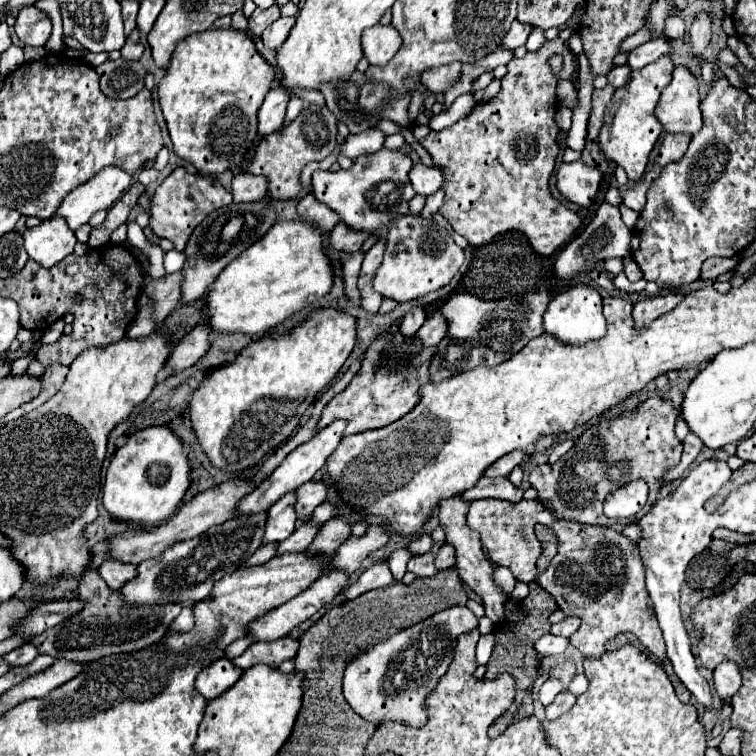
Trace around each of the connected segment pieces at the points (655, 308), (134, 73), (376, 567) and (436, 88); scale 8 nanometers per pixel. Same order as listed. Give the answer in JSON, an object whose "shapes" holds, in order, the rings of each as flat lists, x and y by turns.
{"shapes":[[[664,293,656,297,648,297,644,301,634,303,632,317,634,317,634,327,636,329,646,329,652,321,656,321,660,315,668,313,682,301,682,295,678,293]],[[104,61,96,67,100,89,108,99,130,99,144,87,144,67,140,61]],[[376,561,374,565,370,565,368,569,362,571,362,575,358,577,358,581,354,585,350,585,350,589,346,591,346,599,354,599,366,591,372,591,372,589,380,589,380,587,386,587,394,581,392,577,392,571,388,567,386,561]],[[450,63,444,67,436,67,430,69,422,75,422,83,428,85,428,89,432,93,446,93,448,89,452,89,452,85,456,85,456,81,460,81,460,73,462,73,462,63]]]}

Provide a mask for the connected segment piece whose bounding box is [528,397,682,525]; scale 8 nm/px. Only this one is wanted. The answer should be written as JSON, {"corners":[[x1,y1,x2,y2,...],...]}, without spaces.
{"corners":[[650,397,640,405,640,409,586,429,574,447,550,465,552,475,546,475,546,465,534,467,528,477,530,485,538,491,542,505,546,505,558,519,570,519,586,525,614,525,614,519,608,519,602,513,602,501,618,485,642,477,648,481,649,492,645,506,634,518,638,521,654,505,666,471,680,463,682,443,674,435,674,423,676,409,672,403,660,397]]}

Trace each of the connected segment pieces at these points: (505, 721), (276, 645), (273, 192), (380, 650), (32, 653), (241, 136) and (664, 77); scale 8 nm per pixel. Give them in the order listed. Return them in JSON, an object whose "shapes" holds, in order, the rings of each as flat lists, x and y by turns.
{"shapes":[[[532,581,530,583,530,593,528,593,528,597,520,603,520,607,518,607,518,611,522,613,522,619,520,621,504,621,504,623,500,623,498,627,496,627,496,645,494,645,494,649,492,649,492,657,490,657,490,661,488,661,488,665,486,665,486,675,484,675,484,679,496,679,496,675,500,675,500,673,510,673,510,675,514,675,514,679,516,679,516,699,512,701,512,705,510,705,510,709,508,711,504,711,502,713,502,717,500,719,496,719,492,725,490,725,490,737,498,737,508,725,512,725,512,723,516,723,516,721,520,721,522,717,526,717,526,715,532,715,532,685,534,685,534,679,538,677,538,665,540,665,540,655,536,655,534,653,534,643,542,637,542,635,546,635,546,633,550,633,550,613,556,609,558,605,556,605,556,601,554,601,554,597,550,595,550,593,546,593,540,585,538,585,538,581]],[[282,637,282,639,276,639,272,643,252,643,232,663,242,671,246,671,258,663,264,663,272,669,278,669,280,663,294,659,296,651,298,651,298,641,292,637]],[[306,105,302,113,282,133,272,133,258,143,248,163,248,173,266,177,270,199,294,199,302,189,300,171,312,161,326,159,336,149,336,135,336,117,328,109,320,109,318,105]],[[466,607,444,609,400,633,374,649,358,655,344,673,344,697,352,709,366,721,406,721,412,727,424,725,428,719,424,697,434,689,436,681,446,673,456,637,478,627,478,617]],[[24,643,22,647,16,647,14,651,6,653,6,655,4,655,4,661,8,661,8,665,14,669,14,667,18,667,18,665,30,663,36,655,38,655,36,647,34,647,32,643]],[[208,29,178,43,164,79,158,85,158,101,178,157,190,161,202,175,240,169,246,153,258,139,258,109,276,79,274,67,260,55,254,39,240,29]],[[660,57,658,61,632,71,630,79,626,83,624,89,618,89,618,105,612,113,612,125,603,124,599,134,600,151,604,153,604,157,612,163,616,163,618,167,622,167,628,175,628,179,634,183,636,179,642,177,646,163,648,163,648,155,656,143,656,139,662,133,662,125,660,121,654,117,654,107,662,95,662,89,670,83,672,79,672,59,670,57]]]}

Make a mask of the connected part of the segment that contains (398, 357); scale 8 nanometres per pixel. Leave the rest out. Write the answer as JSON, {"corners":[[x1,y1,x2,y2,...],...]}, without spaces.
{"corners":[[400,333,392,337,380,335,368,347,364,355,364,363,350,381,350,385,324,407,322,417,318,421,318,431,338,419,344,419,348,421,344,429,344,437,348,437,348,435,380,429,398,421,420,401,418,389,430,379,428,367,434,353,436,349,424,349,416,337,402,337]]}

